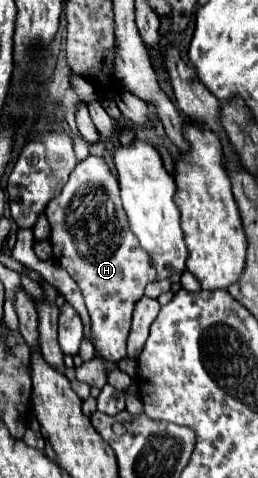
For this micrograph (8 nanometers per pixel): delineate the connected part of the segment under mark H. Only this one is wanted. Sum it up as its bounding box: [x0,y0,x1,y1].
[45,157,155,361]

